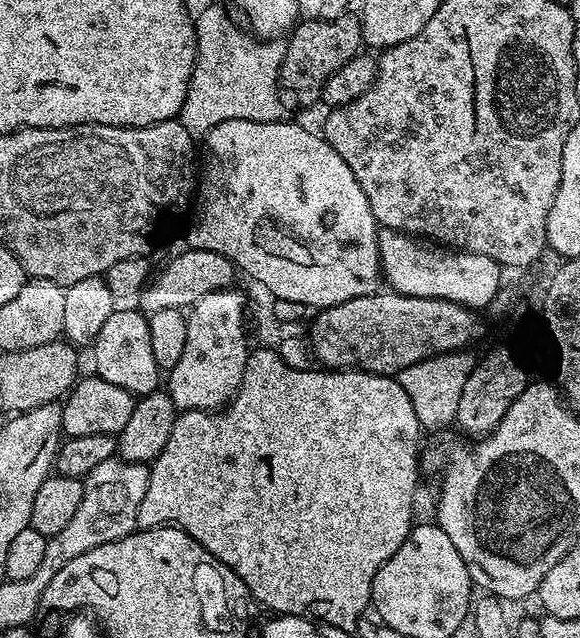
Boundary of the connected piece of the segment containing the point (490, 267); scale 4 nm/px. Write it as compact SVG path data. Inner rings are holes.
M379 229L378 232L378 261L380 263L380 274L391 291L395 294L407 294L413 298L439 298L449 302L459 302L467 308L486 308L500 286L503 285L503 267L496 260L479 254L467 254L453 248L443 248L438 244L427 244L417 237L411 236L401 230Z

